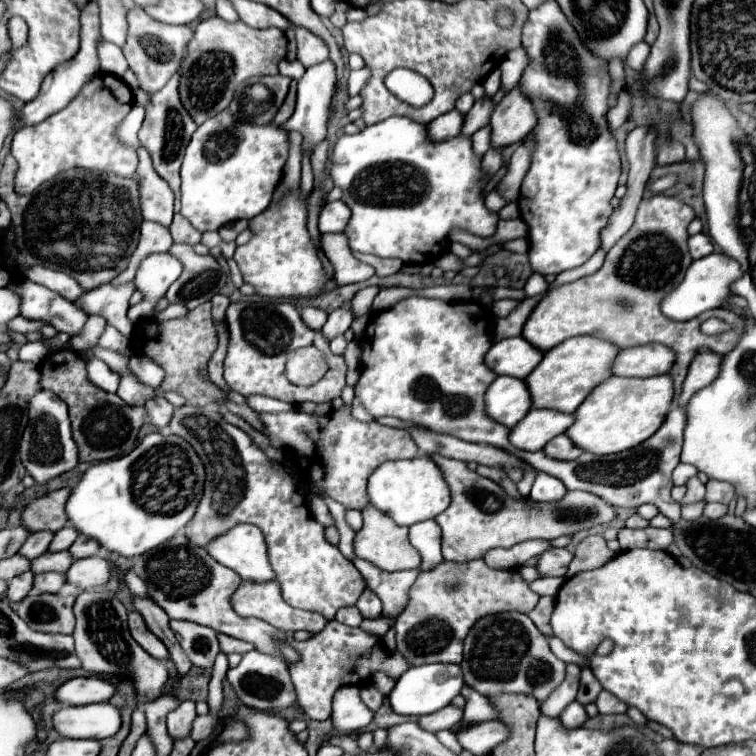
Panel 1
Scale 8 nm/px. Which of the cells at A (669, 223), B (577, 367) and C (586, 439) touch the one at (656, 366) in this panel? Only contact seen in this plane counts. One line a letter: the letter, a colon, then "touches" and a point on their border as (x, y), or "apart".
A: touches (658, 343)
B: touches (613, 362)
C: touches (640, 377)

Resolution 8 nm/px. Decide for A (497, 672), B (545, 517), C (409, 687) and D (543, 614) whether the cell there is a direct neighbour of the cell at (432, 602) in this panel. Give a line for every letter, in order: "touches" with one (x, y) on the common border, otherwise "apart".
A: touches (477, 622)
B: touches (459, 562)
C: touches (435, 662)
D: touches (535, 605)

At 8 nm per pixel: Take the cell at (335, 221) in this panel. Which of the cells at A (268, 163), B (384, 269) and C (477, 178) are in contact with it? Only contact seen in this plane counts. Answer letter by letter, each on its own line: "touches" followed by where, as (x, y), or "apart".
A: apart
B: apart
C: touches (350, 211)

